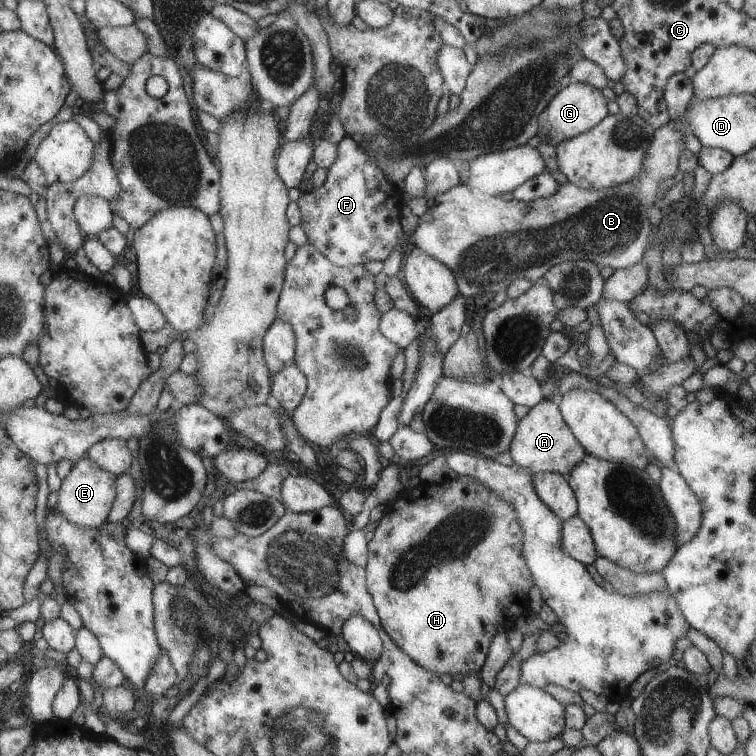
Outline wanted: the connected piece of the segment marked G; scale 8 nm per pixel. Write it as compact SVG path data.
M572 82L563 88L548 103L548 106L538 115L536 136L542 143L556 146L564 139L574 138L587 131L608 116L608 100L599 88L581 82Z

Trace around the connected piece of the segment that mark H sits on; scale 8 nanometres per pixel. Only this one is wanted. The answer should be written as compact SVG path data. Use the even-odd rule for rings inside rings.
M471 476L404 489L378 521L365 569L367 589L384 630L416 664L437 675L477 675L494 635L501 632L508 618L533 613L528 591L535 580L523 555L523 530L515 510Z

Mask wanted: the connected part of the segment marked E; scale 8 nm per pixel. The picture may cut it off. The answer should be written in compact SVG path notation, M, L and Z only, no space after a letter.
M84 453L73 462L73 467L63 479L58 490L57 509L71 523L84 528L98 528L107 521L113 507L117 493L116 475L100 468L88 455Z

